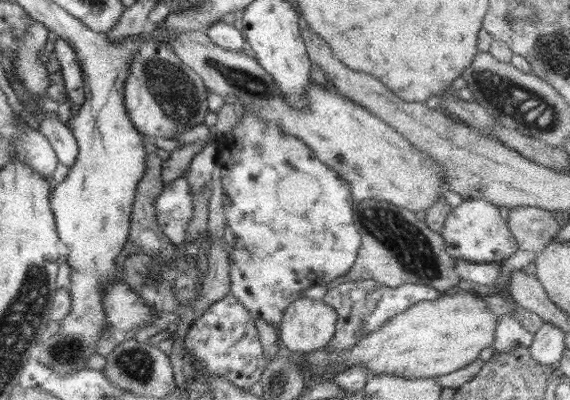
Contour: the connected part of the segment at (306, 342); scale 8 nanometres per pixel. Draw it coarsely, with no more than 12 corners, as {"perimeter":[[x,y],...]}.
{"perimeter":[[301,296],[277,327],[283,351],[295,356],[326,347],[337,312]]}

